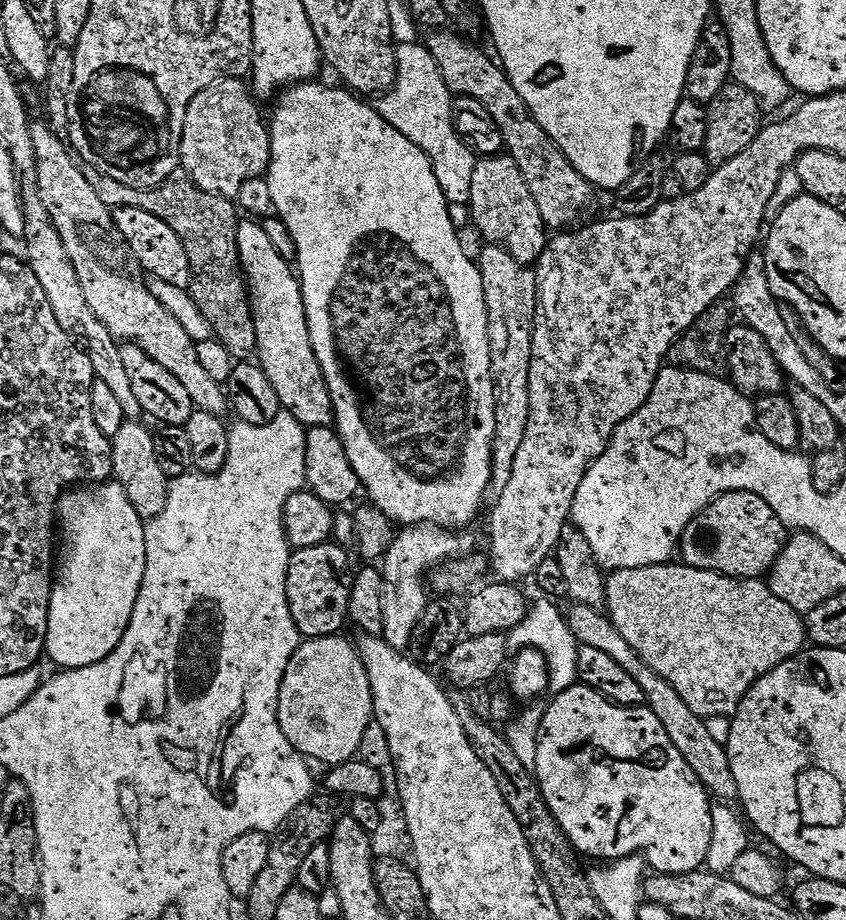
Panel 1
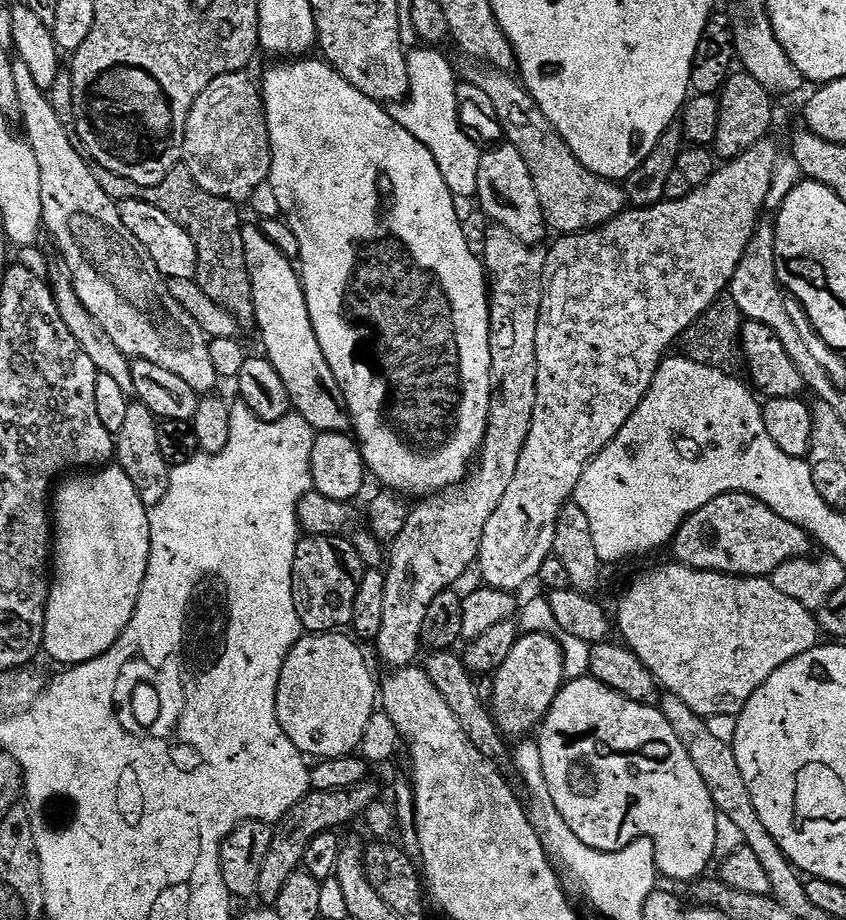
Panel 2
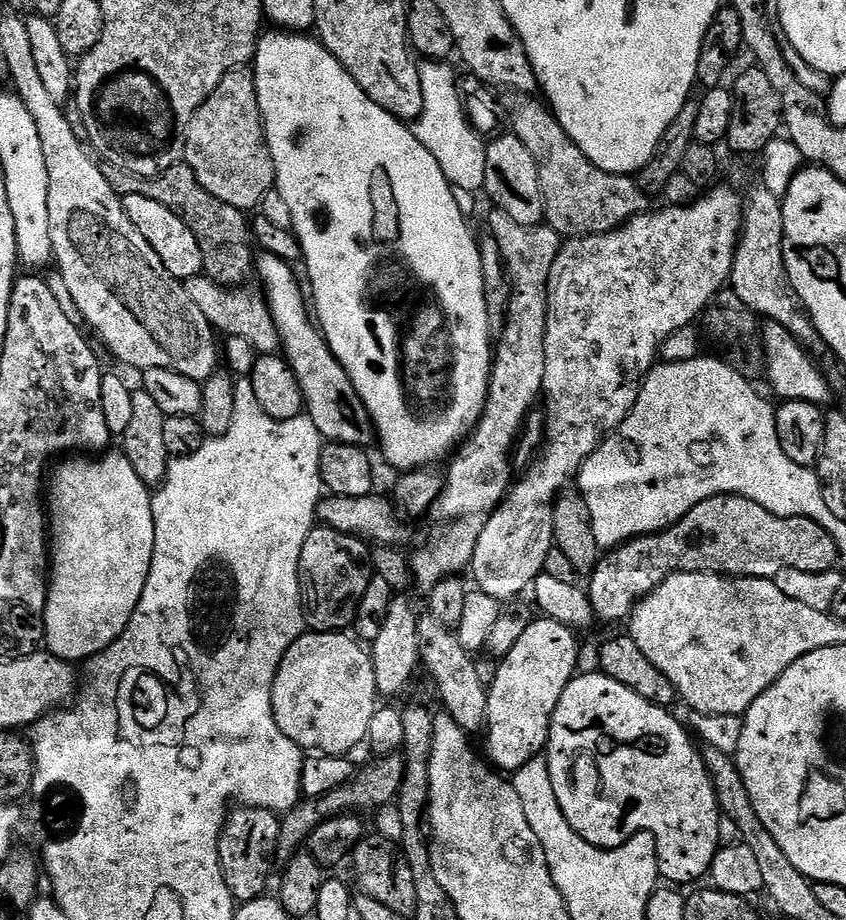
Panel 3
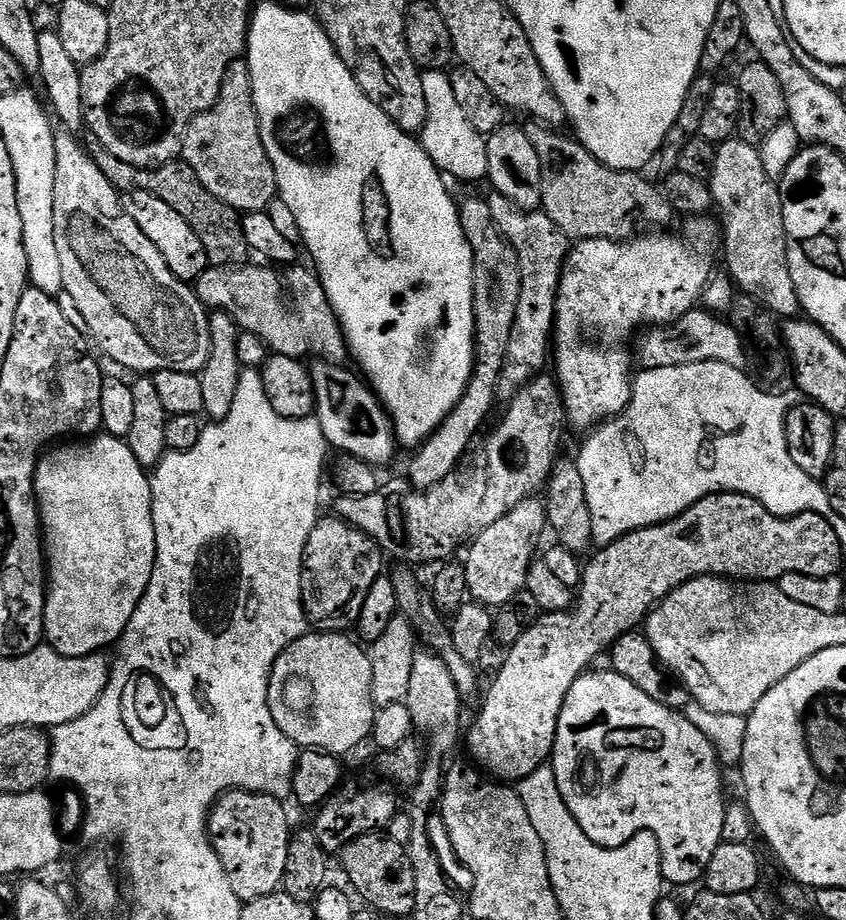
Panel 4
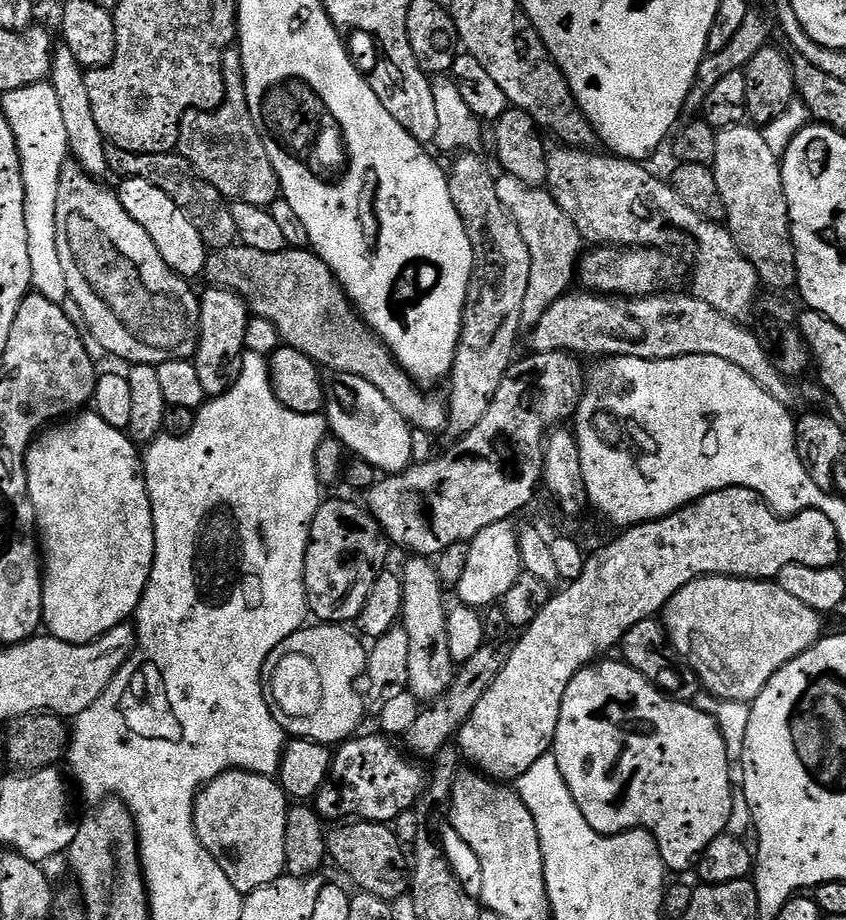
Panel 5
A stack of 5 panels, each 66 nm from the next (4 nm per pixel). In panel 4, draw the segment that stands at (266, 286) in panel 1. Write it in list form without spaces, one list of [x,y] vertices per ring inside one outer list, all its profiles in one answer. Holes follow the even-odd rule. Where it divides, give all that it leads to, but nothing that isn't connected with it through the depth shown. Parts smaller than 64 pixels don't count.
[[[327,362],[313,364],[316,365],[311,365],[310,371],[316,395],[314,420],[320,423],[321,434],[337,448],[337,453],[356,456],[373,466],[390,463],[398,441],[391,419],[376,393],[355,371],[347,372],[347,367]]]

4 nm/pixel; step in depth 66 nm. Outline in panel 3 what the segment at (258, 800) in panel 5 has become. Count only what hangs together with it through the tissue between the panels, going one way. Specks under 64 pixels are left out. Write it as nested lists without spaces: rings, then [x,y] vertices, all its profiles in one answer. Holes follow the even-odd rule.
[[[236,806],[229,811],[228,819],[220,832],[220,865],[233,901],[245,904],[259,900],[269,891],[268,879],[272,864],[277,863],[276,847],[281,817],[265,808]]]

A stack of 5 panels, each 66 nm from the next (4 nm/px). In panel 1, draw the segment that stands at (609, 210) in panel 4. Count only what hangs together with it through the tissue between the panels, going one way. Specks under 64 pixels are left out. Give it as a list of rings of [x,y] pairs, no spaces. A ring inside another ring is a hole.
[[[432,30],[427,33],[428,40],[426,39],[426,46],[430,54],[434,54],[434,62],[438,62],[438,70],[446,82],[448,91],[453,97],[480,100],[482,106],[486,106],[486,114],[490,114],[498,130],[502,130],[507,155],[512,157],[518,170],[522,170],[522,178],[526,178],[526,187],[534,197],[538,214],[542,214],[545,228],[571,229],[577,223],[575,220],[579,218],[580,212],[586,211],[592,204],[592,183],[582,178],[578,170],[574,170],[564,151],[548,137],[542,126],[538,126],[526,102],[522,102],[522,94],[514,90],[503,67],[491,55],[488,57],[482,49],[467,44],[463,35],[453,32]]]

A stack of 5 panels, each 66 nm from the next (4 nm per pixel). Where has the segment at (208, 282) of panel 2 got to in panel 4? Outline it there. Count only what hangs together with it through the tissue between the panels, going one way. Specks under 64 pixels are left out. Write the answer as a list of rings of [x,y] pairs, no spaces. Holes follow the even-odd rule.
[[[103,150],[97,151],[94,156],[98,170],[102,170],[102,174],[106,174],[106,178],[116,187],[116,191],[123,194],[125,192],[149,192],[158,198],[162,198],[162,202],[166,202],[166,206],[170,206],[174,210],[178,210],[178,214],[182,214],[182,218],[186,218],[188,225],[194,230],[194,234],[198,234],[198,238],[202,242],[202,246],[208,255],[209,265],[218,268],[231,268],[240,266],[245,263],[246,258],[249,259],[248,243],[246,242],[246,234],[244,233],[244,221],[241,213],[235,208],[226,206],[226,202],[222,202],[218,198],[214,198],[214,194],[210,194],[210,190],[206,190],[198,182],[198,174],[194,174],[192,167],[183,162],[173,162],[164,164],[160,168],[135,168],[130,166],[130,162],[122,162],[122,158],[114,158],[114,154]]]

